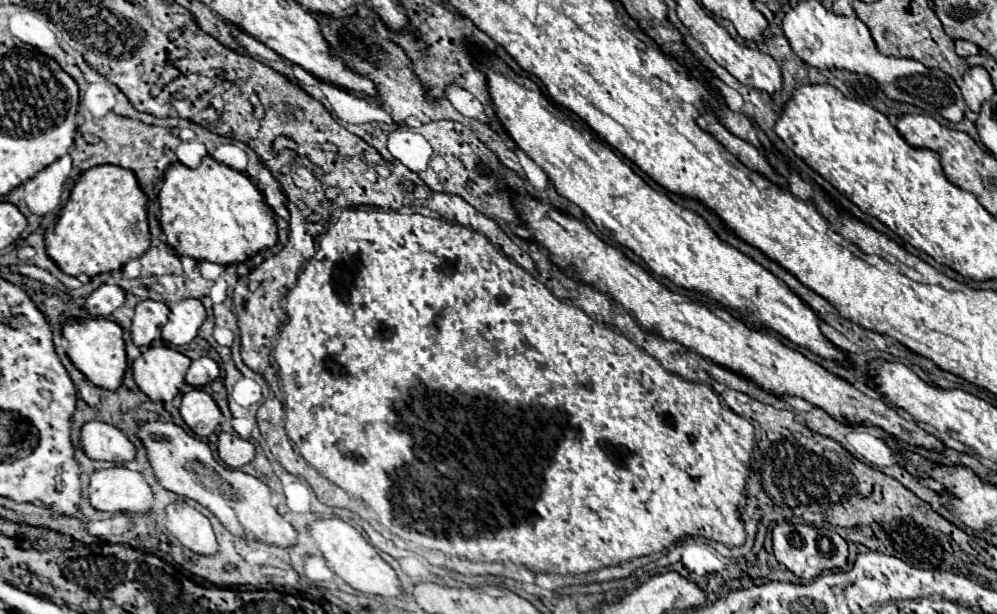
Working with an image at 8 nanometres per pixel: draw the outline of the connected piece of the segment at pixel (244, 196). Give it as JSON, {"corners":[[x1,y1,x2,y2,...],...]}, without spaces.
{"corners":[[206,155,200,167,196,169,190,169,182,163,170,165,164,175,158,201,160,201,160,213,162,213,160,227,166,235,168,245,172,245,178,255,188,255,188,257,194,257,196,261,210,261,218,265,238,265,278,243,274,211,266,203,260,189,244,173,214,161,210,155]]}

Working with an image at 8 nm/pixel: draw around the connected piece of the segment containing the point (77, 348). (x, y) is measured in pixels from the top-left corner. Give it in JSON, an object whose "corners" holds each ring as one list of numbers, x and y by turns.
{"corners":[[104,317,88,319,84,323,76,321,76,323,64,325,64,337,70,343,66,353,72,359,72,363,76,365,76,369,80,369,94,385,98,385,102,389,110,389,110,391,116,391,122,385,124,373,128,367,128,357,124,351,122,335,124,335,122,327]]}

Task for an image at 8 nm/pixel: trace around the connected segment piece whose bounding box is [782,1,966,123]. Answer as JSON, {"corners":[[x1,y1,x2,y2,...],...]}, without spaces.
{"corners":[[802,1,790,9,782,23,784,35,788,37,796,55,816,69,846,69,850,73,872,77,884,95,892,101,910,103,924,109,926,113,938,113,944,119,958,123,964,119,966,103,962,99,956,81,940,69,928,69,920,61,908,57,886,57,876,49,876,43,868,27,858,17,836,15,828,11,820,1]]}

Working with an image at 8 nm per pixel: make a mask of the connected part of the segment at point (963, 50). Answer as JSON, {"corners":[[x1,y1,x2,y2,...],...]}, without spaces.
{"corners":[[964,39,956,41,956,53,960,57,970,57,970,55,976,55,978,51,980,51,980,47,974,45,974,43,970,43,970,41,964,41]]}

